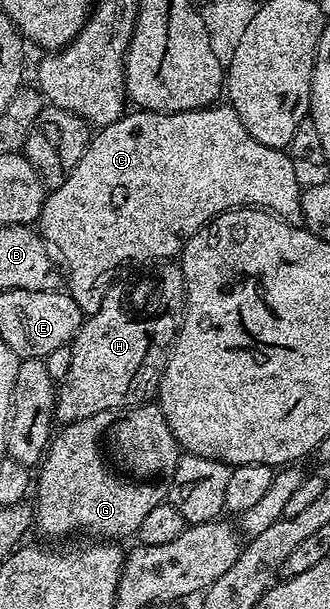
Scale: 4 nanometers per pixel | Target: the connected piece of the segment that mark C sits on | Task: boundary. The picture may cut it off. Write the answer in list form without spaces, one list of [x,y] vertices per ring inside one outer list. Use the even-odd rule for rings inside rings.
[[[218,103],[209,105],[206,109],[183,111],[182,113],[129,111],[115,123],[100,126],[92,134],[88,147],[83,151],[83,159],[79,159],[79,163],[75,163],[75,167],[69,172],[65,182],[56,186],[46,196],[39,218],[39,232],[49,242],[50,246],[56,250],[60,260],[63,262],[63,269],[67,274],[67,292],[69,296],[75,299],[75,303],[81,309],[82,314],[88,315],[97,310],[105,290],[114,284],[116,277],[113,276],[116,275],[117,268],[120,265],[125,265],[128,261],[149,263],[154,259],[176,258],[180,254],[182,247],[185,246],[185,241],[191,239],[191,235],[195,235],[204,225],[208,225],[213,218],[219,216],[220,213],[227,213],[230,209],[242,207],[268,209],[287,223],[301,225],[301,194],[303,185],[297,182],[297,169],[293,165],[297,166],[294,158],[286,150],[276,149],[275,147],[263,147],[263,143],[259,143],[259,139],[251,139],[247,127],[243,127],[239,115],[233,110],[232,105],[228,103]]]

